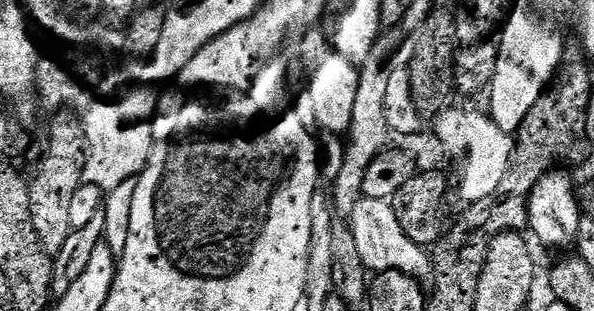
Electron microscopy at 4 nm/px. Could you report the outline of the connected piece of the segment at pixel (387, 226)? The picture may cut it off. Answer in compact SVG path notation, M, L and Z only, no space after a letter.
M361 198L353 208L353 216L355 220L352 220L351 227L355 234L355 246L359 246L359 254L370 273L402 272L418 282L428 281L432 277L433 261L430 253L403 234L397 209L390 201Z

